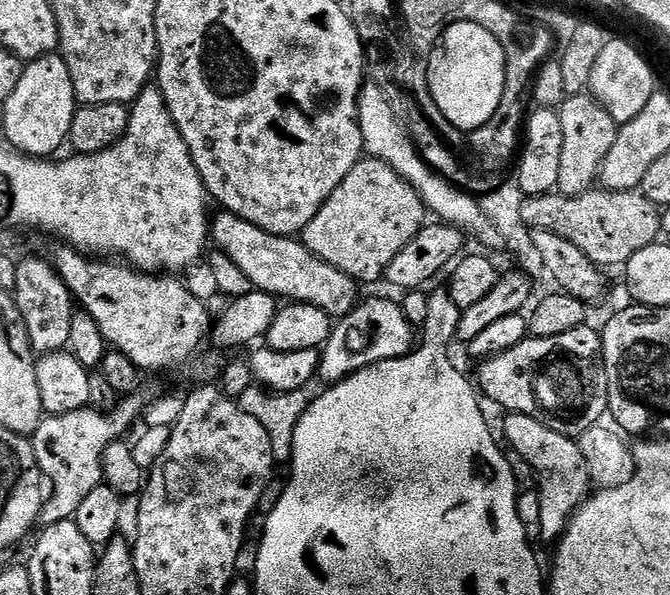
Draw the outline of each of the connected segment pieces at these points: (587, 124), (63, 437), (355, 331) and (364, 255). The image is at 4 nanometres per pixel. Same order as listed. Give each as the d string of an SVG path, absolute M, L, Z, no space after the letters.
M588 94L568 96L560 105L558 115L564 127L558 188L567 197L577 196L589 191L597 183L602 162L616 141L618 125L614 118L610 118L610 114L606 114L604 107Z
M124 398L111 412L98 412L91 407L79 408L61 416L45 415L44 421L31 436L36 465L50 485L50 499L45 503L42 520L45 525L59 520L71 520L79 504L104 479L101 464L103 454L110 445L124 436L123 432L142 416L142 406L136 398Z
M361 299L352 311L335 321L330 338L320 354L319 379L324 379L325 385L331 386L353 372L369 368L371 364L399 361L401 356L413 351L412 332L414 326L396 300Z
M362 158L354 166L354 170L346 174L338 190L330 194L315 218L304 227L302 242L315 256L322 258L330 266L341 268L353 280L379 281L398 250L402 250L402 246L406 246L425 227L424 216L426 217L426 209L420 201L420 195L389 164L375 158Z

